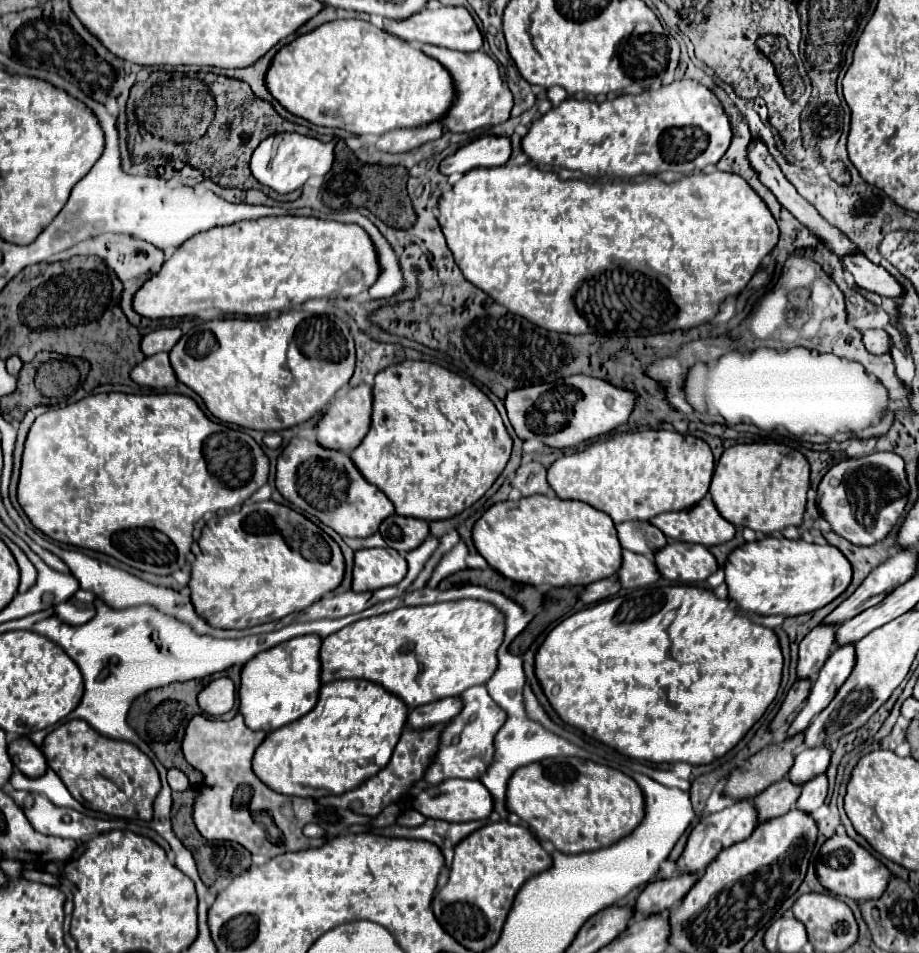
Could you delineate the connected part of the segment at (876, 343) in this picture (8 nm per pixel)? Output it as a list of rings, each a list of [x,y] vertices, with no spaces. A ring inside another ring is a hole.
[[[883,329],[863,331],[863,343],[865,343],[867,351],[875,353],[875,355],[889,353],[889,349],[891,349],[891,337]]]

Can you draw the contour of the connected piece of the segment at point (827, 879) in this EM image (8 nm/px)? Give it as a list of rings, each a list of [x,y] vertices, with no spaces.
[[[833,835],[831,839],[827,839],[819,851],[819,859],[815,867],[817,867],[817,879],[827,891],[839,897],[849,897],[857,903],[879,899],[885,893],[887,883],[891,879],[889,869],[883,867],[881,861],[877,861],[867,849],[863,849],[847,835]]]

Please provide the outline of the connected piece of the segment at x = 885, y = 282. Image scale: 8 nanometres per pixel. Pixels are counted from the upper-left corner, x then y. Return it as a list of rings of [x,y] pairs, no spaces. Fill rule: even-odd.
[[[845,257],[843,261],[859,287],[891,299],[903,295],[903,287],[895,281],[895,277],[891,277],[883,267],[871,263],[867,257]]]

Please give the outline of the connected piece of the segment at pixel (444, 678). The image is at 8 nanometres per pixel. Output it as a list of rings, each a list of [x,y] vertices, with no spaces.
[[[477,599],[399,607],[391,613],[361,619],[323,639],[321,681],[365,679],[383,685],[409,709],[445,697],[457,697],[473,685],[485,685],[497,669],[497,647],[503,643],[505,617]]]

